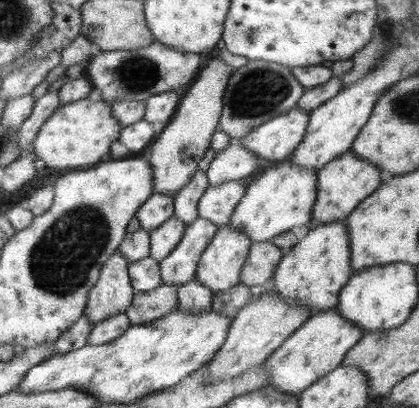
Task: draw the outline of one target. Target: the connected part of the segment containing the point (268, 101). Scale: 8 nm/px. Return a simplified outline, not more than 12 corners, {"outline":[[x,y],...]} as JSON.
{"outline":[[262,60],[230,75],[218,130],[245,138],[296,108],[291,67]]}

